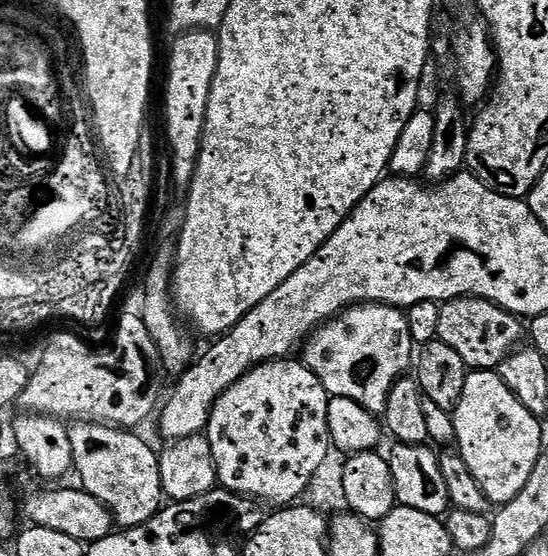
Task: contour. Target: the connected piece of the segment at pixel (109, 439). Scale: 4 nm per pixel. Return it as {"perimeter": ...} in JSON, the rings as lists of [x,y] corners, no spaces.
{"perimeter":[[[75,421],[68,429],[70,443],[72,443],[75,475],[78,474],[79,483],[85,492],[98,498],[112,513],[113,521],[121,529],[137,528],[150,518],[154,518],[164,504],[161,490],[161,468],[157,451],[129,429],[115,428],[112,425],[98,424],[92,421]]]}

